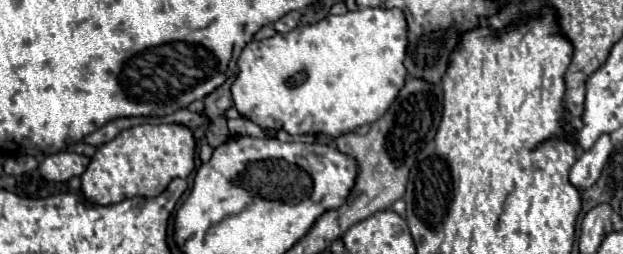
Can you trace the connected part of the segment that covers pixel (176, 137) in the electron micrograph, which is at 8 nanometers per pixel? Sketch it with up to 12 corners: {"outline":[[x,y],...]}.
{"outline":[[142,124],[80,176],[94,204],[158,196],[194,170],[188,126]]}

